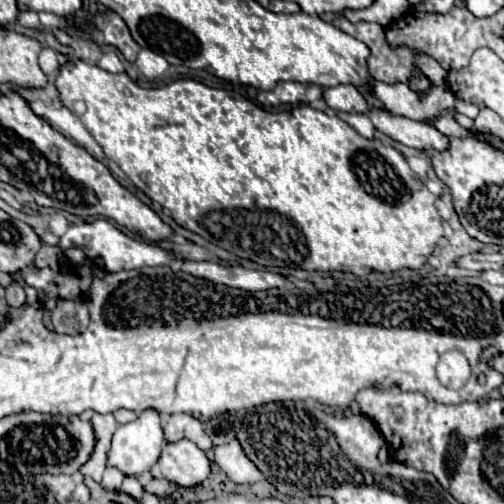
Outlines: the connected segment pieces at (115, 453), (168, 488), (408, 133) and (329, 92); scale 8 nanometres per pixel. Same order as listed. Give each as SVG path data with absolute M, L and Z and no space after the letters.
M147 409L139 413L135 421L117 427L111 441L109 455L107 455L107 467L115 467L123 475L143 475L157 463L161 455L161 445L165 445L165 439L163 439L163 429L159 423L159 413L153 409Z
M151 479L151 481L145 485L145 491L153 493L153 495L159 495L159 497L165 497L165 495L169 495L171 491L177 491L177 489L179 489L177 485L169 483L169 481L165 481L165 479Z
M373 107L367 117L373 121L375 129L389 135L393 141L399 141L413 149L447 149L447 135L437 129L423 125L413 119L405 119L401 115L393 115L383 107Z
M337 85L337 87L325 89L323 97L327 105L335 111L345 111L345 113L367 113L369 111L365 97L353 85Z

